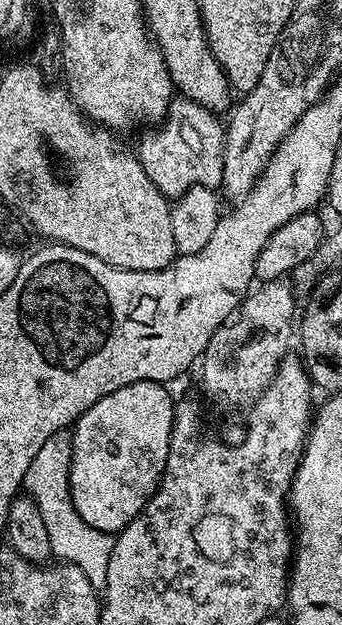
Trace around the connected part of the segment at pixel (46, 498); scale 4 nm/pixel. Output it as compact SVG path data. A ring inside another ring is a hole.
M59 441L52 442L44 447L41 461L36 462L33 470L27 474L25 491L35 500L41 521L45 521L45 529L49 529L52 556L64 564L75 566L96 589L102 589L109 573L109 557L113 553L115 541L108 532L93 529L81 521L71 500L70 472L70 450L64 444L62 447Z

